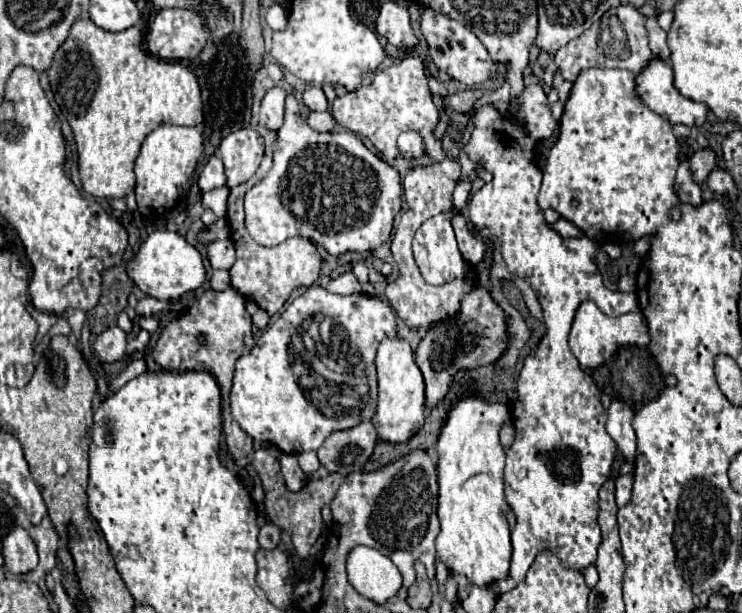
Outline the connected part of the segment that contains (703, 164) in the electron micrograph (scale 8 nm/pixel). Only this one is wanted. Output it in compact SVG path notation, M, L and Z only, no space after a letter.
M710 148L698 150L692 158L690 158L690 170L692 170L692 178L696 184L702 184L708 174L714 170L716 166L716 154Z

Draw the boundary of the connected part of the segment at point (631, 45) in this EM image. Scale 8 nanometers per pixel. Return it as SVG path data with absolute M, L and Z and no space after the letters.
M620 4L612 10L608 10L584 34L570 40L566 46L562 46L556 52L554 60L556 60L556 66L558 66L560 74L564 76L564 80L574 82L576 76L580 74L580 70L592 68L592 66L624 68L624 70L638 74L648 64L648 58L652 58L652 52L648 48L648 34L644 28L644 20L646 20L646 16L642 16L638 12L638 8L632 4Z

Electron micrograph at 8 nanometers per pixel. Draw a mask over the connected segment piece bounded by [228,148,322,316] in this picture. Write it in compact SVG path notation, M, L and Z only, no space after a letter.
M268 148L268 152L264 154L262 164L254 172L254 176L248 182L244 182L244 184L240 184L240 186L236 186L236 188L230 190L230 198L228 198L228 222L230 222L230 230L232 230L232 240L236 244L236 262L230 268L230 284L240 294L244 294L246 298L254 300L260 308L268 310L270 316L274 316L284 306L284 302L288 300L288 296L292 294L294 288L298 288L298 286L310 286L310 284L314 284L318 280L322 258L320 258L314 242L310 242L308 238L302 238L302 236L288 238L280 246L272 246L272 248L260 246L260 244L256 244L252 240L252 236L248 236L248 230L244 228L244 206L242 206L244 194L254 184L258 184L268 174L270 168L272 168L272 152Z

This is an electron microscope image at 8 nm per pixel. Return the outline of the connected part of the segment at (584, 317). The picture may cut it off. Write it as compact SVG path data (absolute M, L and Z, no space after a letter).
M594 302L580 304L572 330L570 330L570 350L578 358L582 368L602 366L620 346L648 346L648 344L650 344L650 334L648 334L646 318L642 312L630 312L622 314L620 318L610 318L610 316L602 314Z

